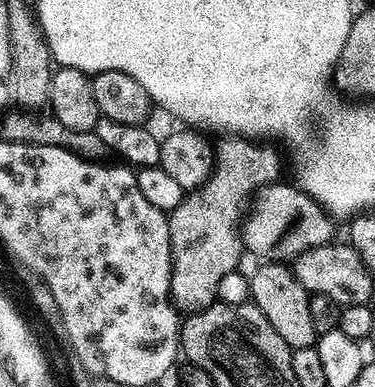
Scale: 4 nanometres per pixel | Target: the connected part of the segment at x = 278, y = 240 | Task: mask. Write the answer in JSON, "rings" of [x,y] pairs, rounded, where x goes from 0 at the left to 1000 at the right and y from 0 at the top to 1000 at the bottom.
{"rings":[[[736,470],[693,488],[643,592],[653,641],[701,677],[776,677],[859,630],[885,628],[893,579],[885,550],[811,496],[805,483]]]}

